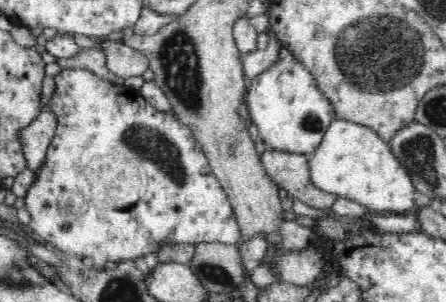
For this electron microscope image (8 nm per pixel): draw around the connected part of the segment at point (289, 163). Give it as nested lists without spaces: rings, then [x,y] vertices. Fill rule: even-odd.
[[[266,148],[260,153],[261,170],[276,184],[286,200],[297,198],[312,208],[330,208],[337,197],[313,188],[309,182],[308,156]]]

